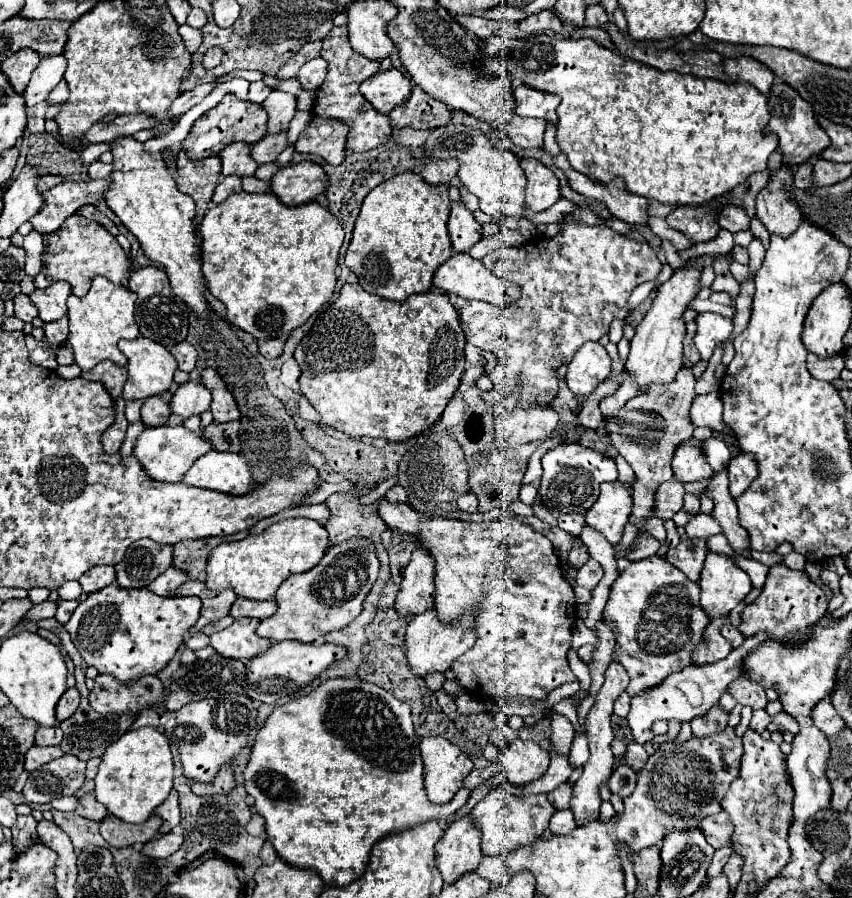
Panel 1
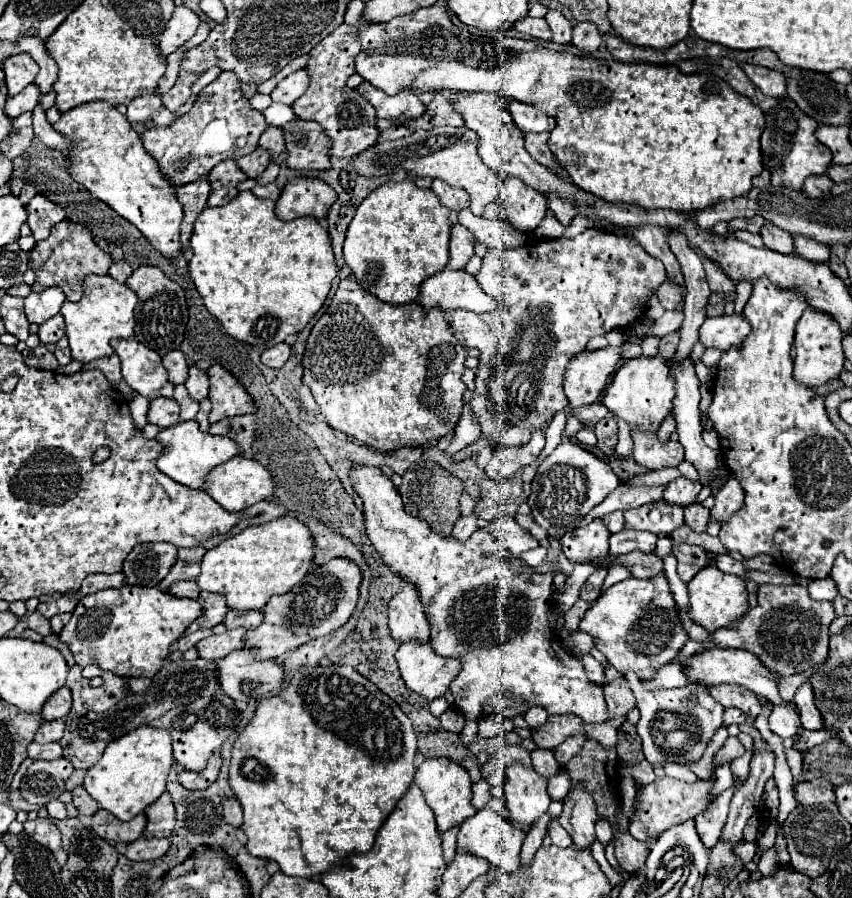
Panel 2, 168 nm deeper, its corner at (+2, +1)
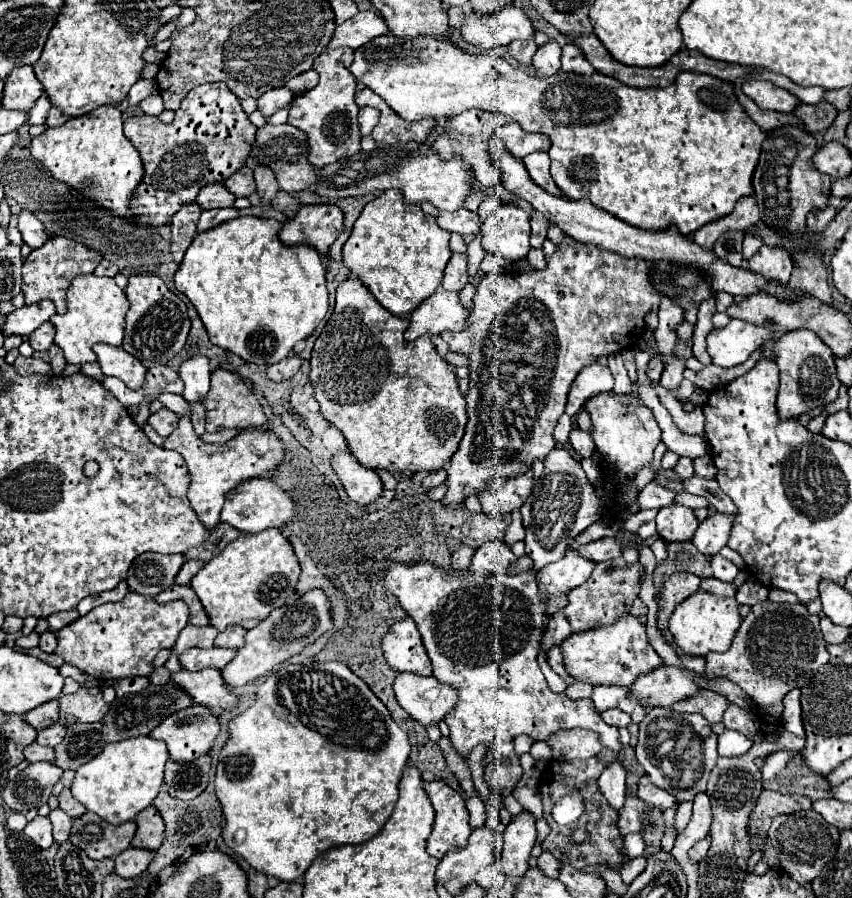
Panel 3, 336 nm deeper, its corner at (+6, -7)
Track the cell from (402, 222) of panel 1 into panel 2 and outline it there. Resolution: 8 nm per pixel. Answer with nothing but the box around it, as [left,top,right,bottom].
[344,180,448,304]

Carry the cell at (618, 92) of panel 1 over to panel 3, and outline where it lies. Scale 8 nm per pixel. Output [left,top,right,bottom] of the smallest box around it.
[352,32,766,236]

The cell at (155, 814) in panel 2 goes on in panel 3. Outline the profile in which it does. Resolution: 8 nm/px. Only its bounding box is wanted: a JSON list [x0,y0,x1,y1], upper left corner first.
[132,806,166,850]

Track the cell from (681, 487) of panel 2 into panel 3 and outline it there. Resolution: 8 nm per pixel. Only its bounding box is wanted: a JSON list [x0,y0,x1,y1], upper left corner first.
[656,504,698,542]

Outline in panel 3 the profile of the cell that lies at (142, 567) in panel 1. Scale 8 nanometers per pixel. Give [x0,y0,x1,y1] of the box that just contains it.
[128,554,184,596]

